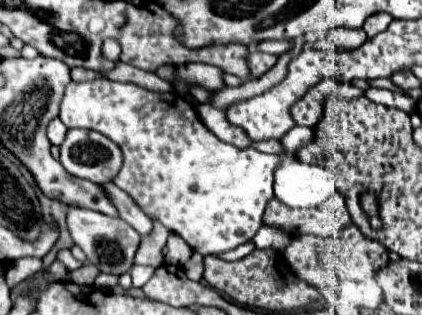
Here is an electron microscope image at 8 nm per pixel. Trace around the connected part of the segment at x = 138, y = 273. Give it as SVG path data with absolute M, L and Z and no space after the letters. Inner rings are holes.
M134 266L132 270L130 270L130 274L132 274L132 284L136 286L136 288L140 288L142 284L146 284L148 280L150 280L150 276L154 274L154 266Z

